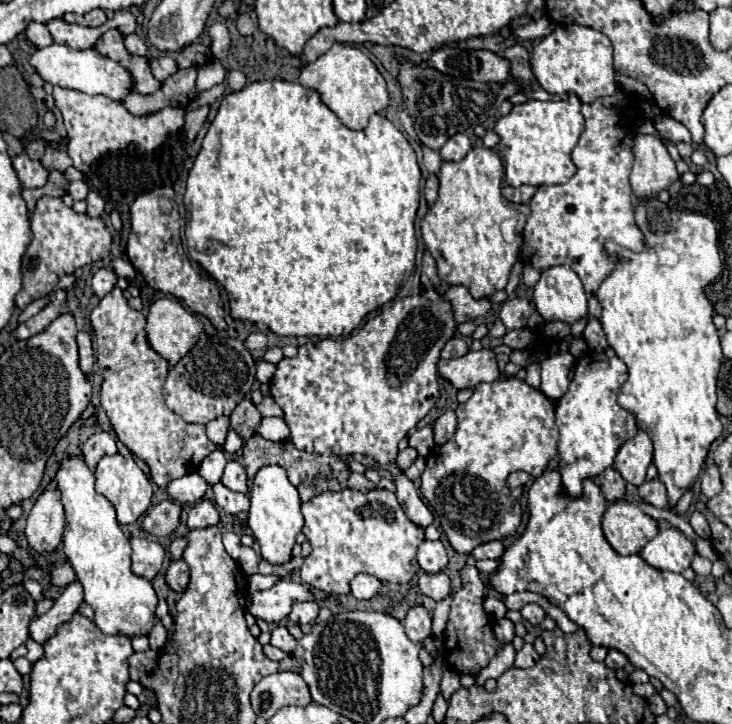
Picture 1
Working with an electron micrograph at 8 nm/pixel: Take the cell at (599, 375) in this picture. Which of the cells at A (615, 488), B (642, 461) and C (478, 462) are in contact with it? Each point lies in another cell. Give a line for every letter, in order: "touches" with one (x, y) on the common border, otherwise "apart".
A: touches (603, 471)
B: touches (620, 445)
C: touches (558, 431)

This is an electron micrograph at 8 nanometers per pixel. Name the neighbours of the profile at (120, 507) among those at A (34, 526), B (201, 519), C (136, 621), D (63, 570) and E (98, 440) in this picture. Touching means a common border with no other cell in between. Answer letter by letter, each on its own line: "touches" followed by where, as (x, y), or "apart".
A: apart
B: apart
C: touches (105, 497)
D: apart
E: touches (102, 456)

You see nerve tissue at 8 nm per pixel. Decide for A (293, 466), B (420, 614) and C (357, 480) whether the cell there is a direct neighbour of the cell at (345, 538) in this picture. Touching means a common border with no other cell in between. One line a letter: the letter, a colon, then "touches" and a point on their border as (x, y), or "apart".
A: touches (324, 491)
B: apart
C: touches (360, 491)

